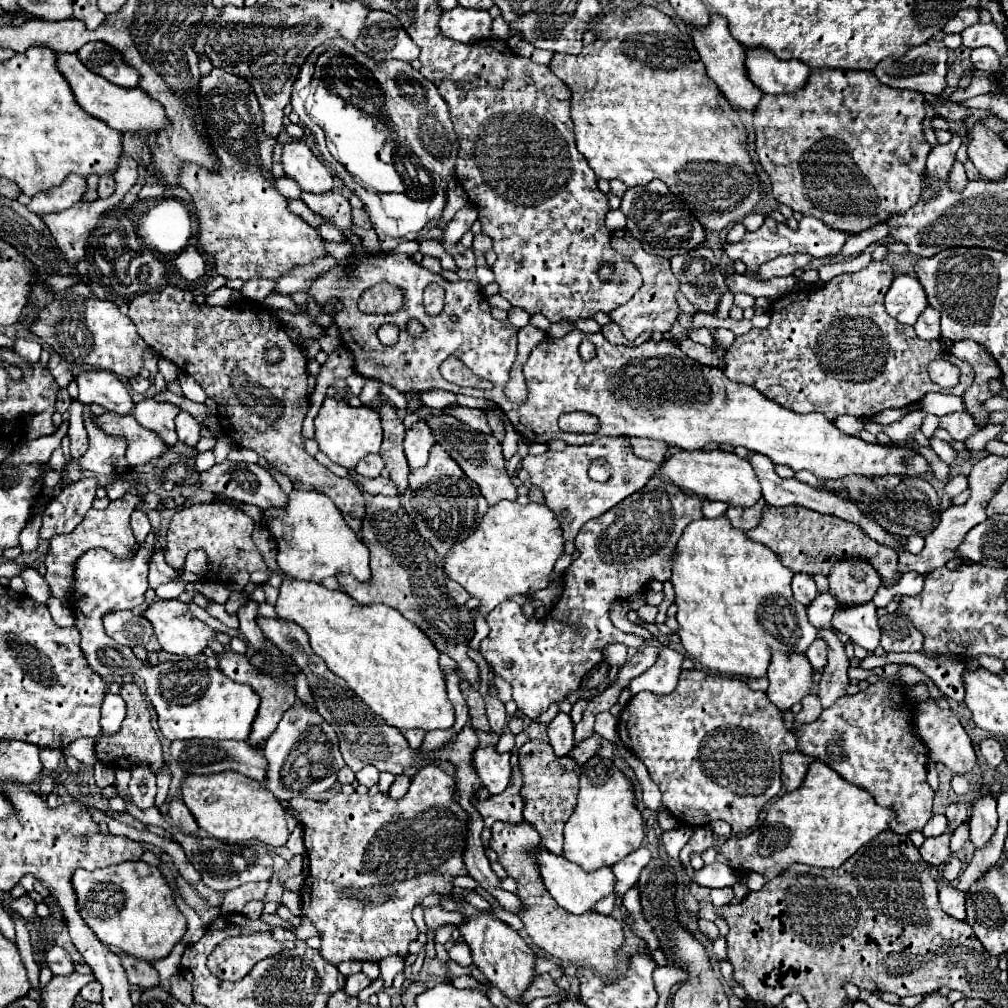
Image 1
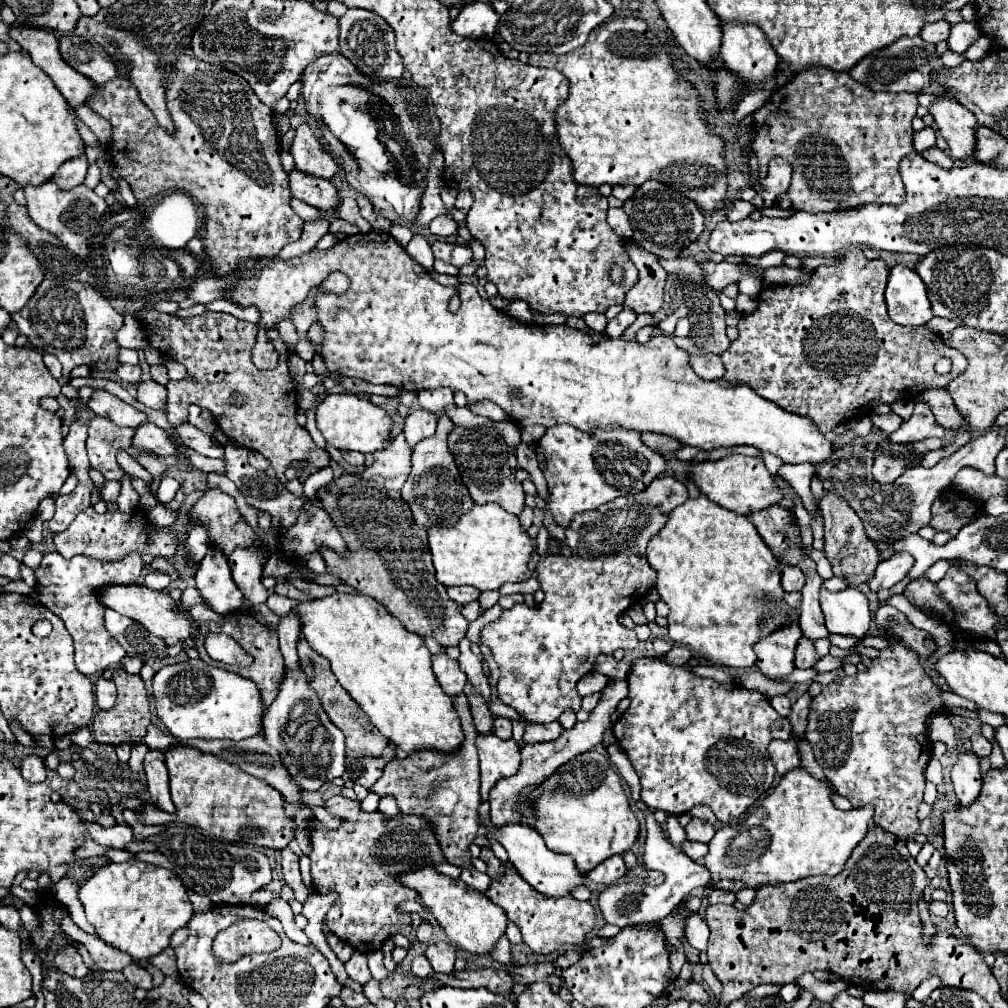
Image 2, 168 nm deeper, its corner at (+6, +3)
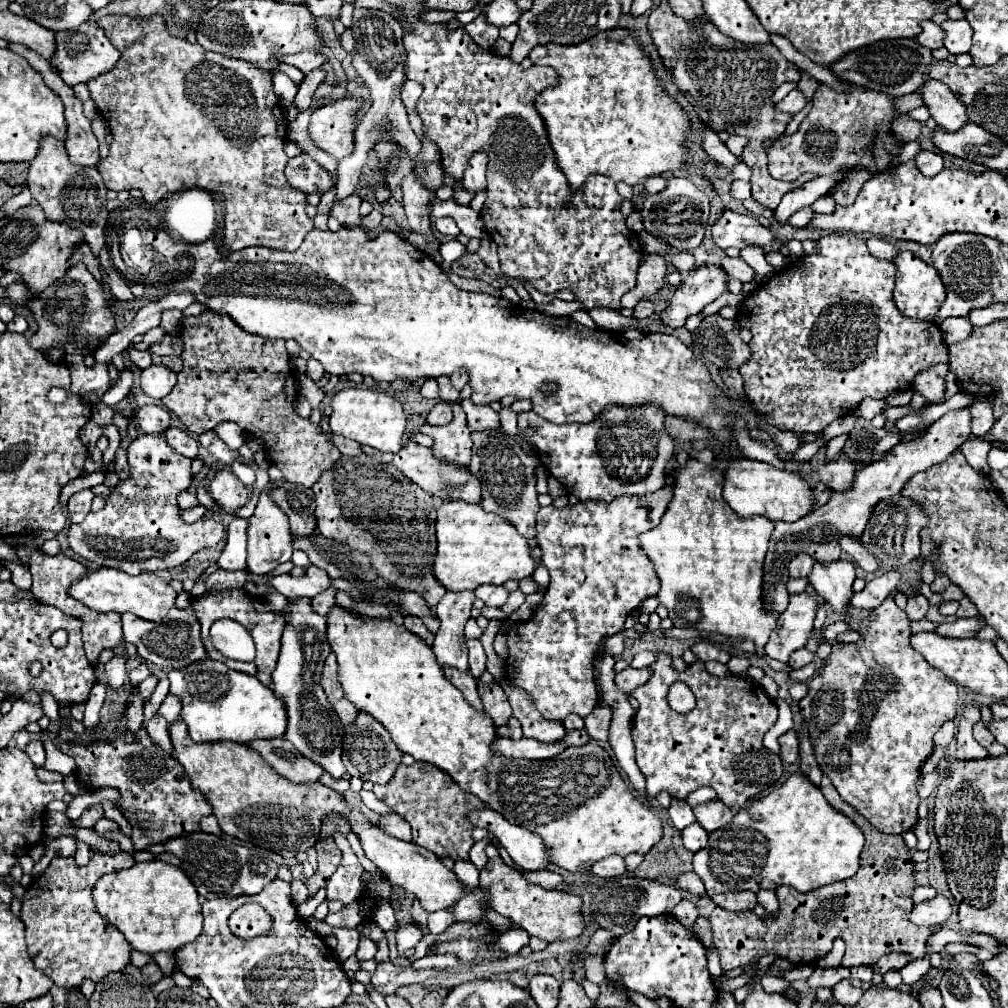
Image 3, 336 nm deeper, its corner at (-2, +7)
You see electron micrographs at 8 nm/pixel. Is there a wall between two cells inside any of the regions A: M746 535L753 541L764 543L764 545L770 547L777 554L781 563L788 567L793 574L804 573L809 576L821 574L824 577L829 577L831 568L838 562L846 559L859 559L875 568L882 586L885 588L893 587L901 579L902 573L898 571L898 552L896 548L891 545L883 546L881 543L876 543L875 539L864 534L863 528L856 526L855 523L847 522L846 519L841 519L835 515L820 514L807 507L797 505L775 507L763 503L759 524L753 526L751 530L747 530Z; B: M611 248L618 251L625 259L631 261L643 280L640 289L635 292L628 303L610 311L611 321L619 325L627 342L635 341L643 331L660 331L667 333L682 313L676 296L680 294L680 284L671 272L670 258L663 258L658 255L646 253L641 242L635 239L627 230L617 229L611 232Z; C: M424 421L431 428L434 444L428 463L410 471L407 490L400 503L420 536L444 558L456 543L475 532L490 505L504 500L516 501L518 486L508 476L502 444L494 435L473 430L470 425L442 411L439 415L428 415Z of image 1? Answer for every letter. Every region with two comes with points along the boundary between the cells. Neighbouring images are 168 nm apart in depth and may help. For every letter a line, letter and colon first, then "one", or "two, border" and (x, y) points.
A: one
B: one
C: two, border (434, 444), (437, 443), (478, 487), (489, 505)

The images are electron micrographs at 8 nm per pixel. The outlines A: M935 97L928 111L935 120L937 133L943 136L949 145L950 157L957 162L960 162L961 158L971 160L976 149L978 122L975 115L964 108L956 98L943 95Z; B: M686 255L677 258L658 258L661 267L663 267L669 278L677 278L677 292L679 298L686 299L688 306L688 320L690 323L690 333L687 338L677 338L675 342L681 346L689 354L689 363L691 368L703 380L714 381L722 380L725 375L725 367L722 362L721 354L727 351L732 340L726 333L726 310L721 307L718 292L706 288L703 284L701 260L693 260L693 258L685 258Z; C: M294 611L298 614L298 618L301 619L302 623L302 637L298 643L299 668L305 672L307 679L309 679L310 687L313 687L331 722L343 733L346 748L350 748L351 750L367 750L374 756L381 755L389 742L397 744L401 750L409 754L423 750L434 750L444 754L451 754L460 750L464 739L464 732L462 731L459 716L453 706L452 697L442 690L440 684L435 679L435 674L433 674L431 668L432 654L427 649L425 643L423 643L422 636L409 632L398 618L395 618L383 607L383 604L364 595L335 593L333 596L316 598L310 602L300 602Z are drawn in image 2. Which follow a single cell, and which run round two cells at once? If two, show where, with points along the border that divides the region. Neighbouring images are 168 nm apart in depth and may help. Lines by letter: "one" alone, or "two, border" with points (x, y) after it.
A: one
B: two, border (689, 355), (701, 352), (719, 355)
C: two, border (301, 637), (312, 649), (328, 661), (330, 670), (338, 683), (388, 742)

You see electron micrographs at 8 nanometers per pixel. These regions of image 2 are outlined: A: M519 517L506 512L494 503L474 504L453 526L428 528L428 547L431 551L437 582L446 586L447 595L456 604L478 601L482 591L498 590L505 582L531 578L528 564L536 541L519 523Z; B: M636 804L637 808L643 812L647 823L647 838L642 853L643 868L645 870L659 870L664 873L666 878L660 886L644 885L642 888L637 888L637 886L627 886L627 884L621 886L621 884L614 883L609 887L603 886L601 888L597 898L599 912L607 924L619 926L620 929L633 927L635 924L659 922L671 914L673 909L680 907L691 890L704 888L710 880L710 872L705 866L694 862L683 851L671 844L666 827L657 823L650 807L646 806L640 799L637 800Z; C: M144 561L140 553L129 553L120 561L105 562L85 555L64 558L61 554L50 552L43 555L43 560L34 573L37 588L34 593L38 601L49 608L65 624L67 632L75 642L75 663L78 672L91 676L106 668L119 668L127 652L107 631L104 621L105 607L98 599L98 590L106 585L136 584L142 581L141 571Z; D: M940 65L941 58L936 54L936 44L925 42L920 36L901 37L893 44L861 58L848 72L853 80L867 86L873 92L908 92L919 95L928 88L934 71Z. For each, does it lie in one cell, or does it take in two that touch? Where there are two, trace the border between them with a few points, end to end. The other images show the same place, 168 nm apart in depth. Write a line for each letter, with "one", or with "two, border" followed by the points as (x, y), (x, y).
A: two, border (446, 587), (467, 584), (481, 591)
B: one
C: one
D: one

